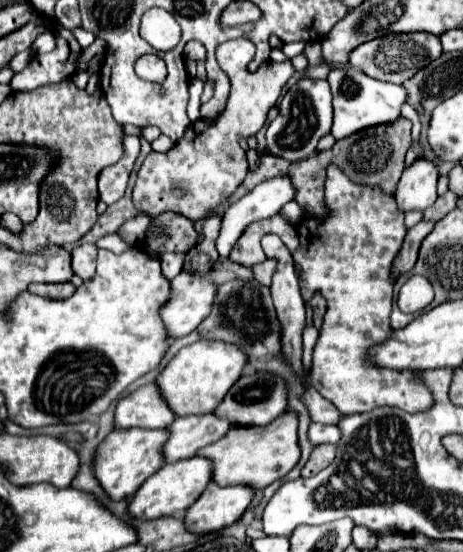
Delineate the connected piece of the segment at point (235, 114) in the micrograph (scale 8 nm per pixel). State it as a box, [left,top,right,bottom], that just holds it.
[134,38,296,220]

